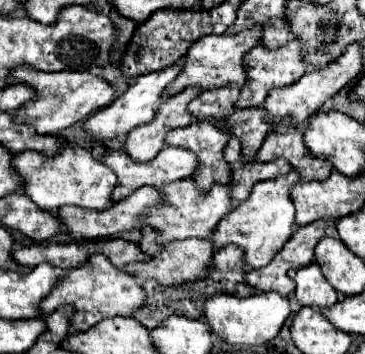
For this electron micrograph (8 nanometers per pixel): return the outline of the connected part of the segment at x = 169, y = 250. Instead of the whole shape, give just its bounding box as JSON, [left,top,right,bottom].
[126,228,214,286]

